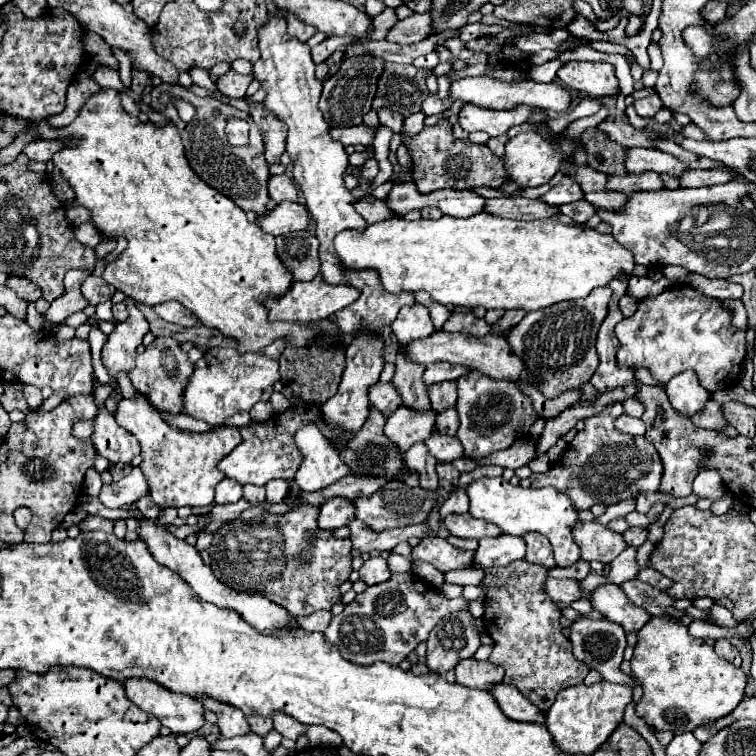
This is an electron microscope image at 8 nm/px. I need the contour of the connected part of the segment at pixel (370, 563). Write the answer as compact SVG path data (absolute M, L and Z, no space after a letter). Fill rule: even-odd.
M374 555L370 559L364 561L364 565L360 567L360 579L366 583L366 585L378 585L378 583L384 583L392 577L390 569L388 569L388 563L386 559L382 559L380 555Z

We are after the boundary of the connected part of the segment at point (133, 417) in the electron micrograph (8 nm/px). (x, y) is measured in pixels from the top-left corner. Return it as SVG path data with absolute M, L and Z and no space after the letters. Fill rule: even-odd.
M136 393L132 399L122 399L116 409L116 421L122 425L126 431L130 431L142 445L142 471L148 475L150 481L150 497L154 503L162 507L206 507L214 503L214 487L224 479L224 473L218 471L218 463L242 441L242 435L236 427L216 427L208 433L186 433L172 429L160 415L158 411L144 399L144 395Z

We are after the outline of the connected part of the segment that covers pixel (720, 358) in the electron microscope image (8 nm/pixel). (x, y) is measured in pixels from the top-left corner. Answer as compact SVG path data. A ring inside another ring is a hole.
M676 283L656 297L642 299L638 303L638 311L616 325L616 337L620 341L618 349L620 367L646 367L660 383L668 383L668 379L672 379L674 375L690 369L700 377L700 383L710 393L736 385L740 379L742 361L746 357L746 331L736 329L732 325L730 309L720 299L706 297L704 293L696 291L692 285L686 283L684 285Z

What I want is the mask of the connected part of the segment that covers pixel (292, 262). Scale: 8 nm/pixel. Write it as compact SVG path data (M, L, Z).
M314 229L296 235L280 235L276 237L276 245L278 257L282 257L282 263L294 275L294 281L310 281L318 275L320 259Z

